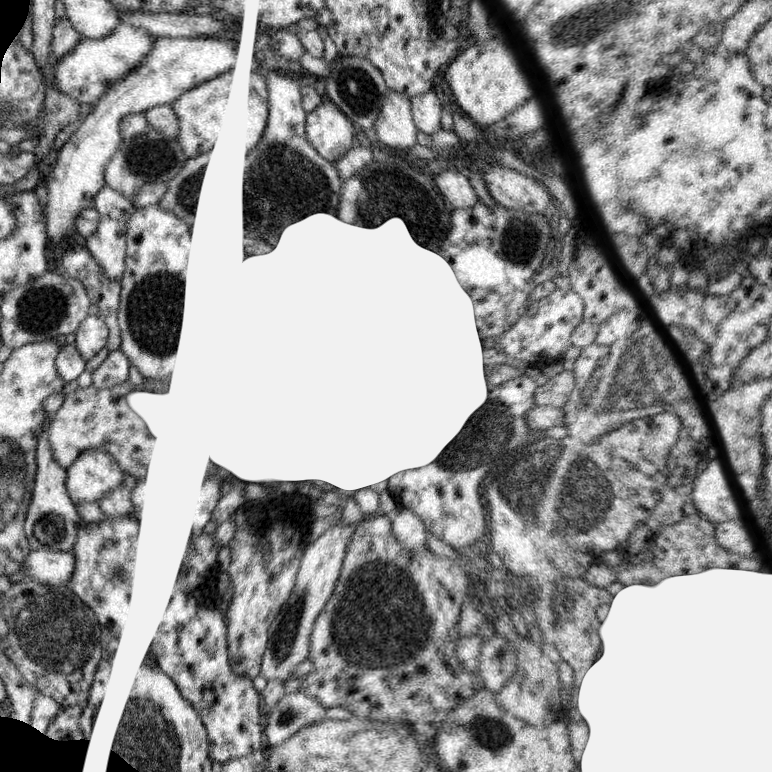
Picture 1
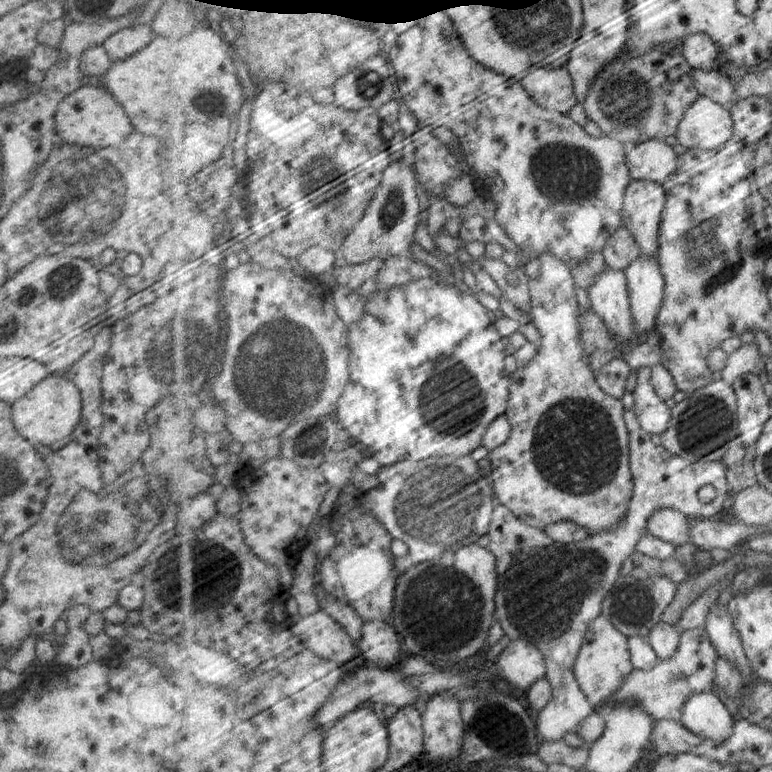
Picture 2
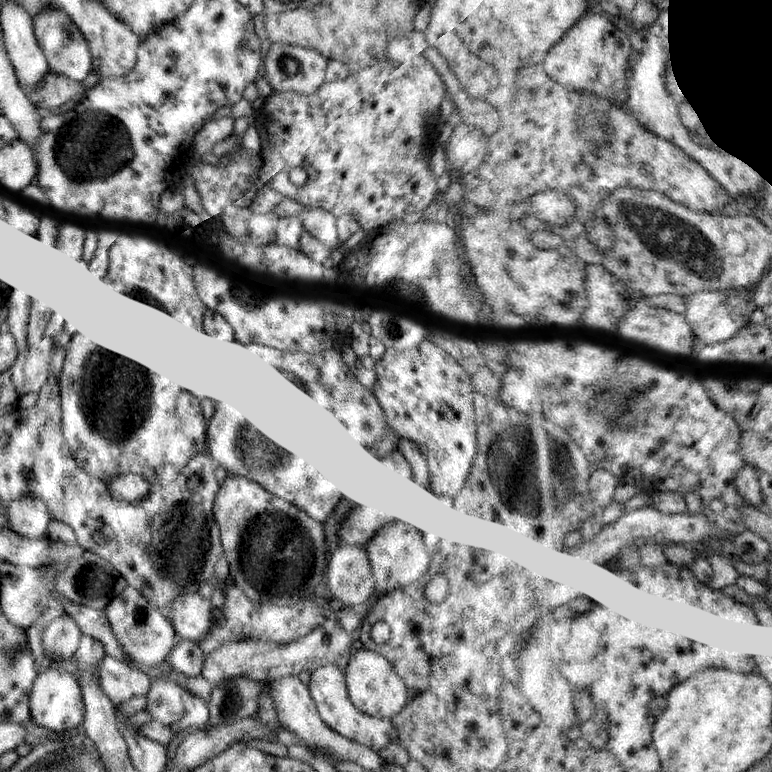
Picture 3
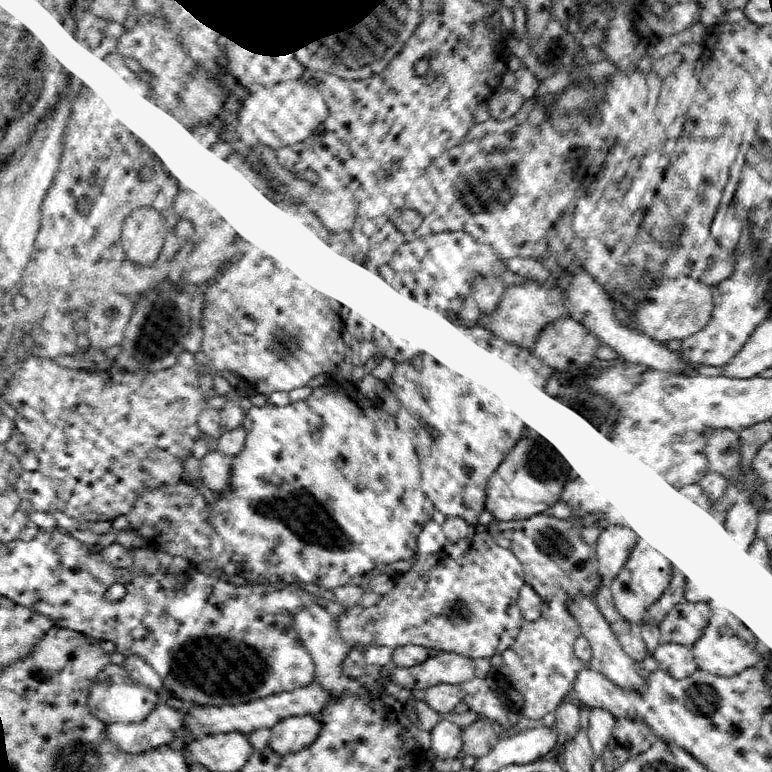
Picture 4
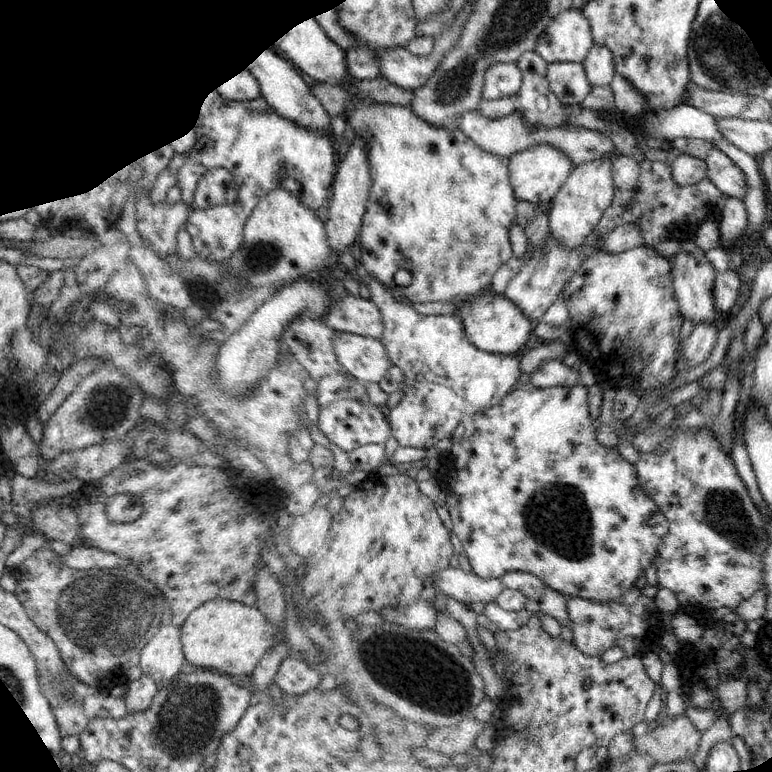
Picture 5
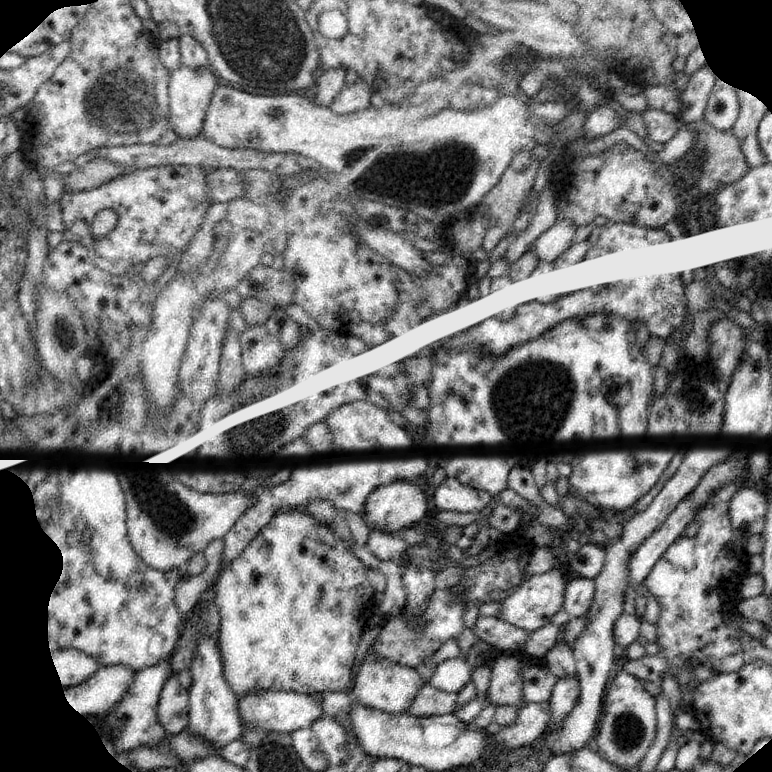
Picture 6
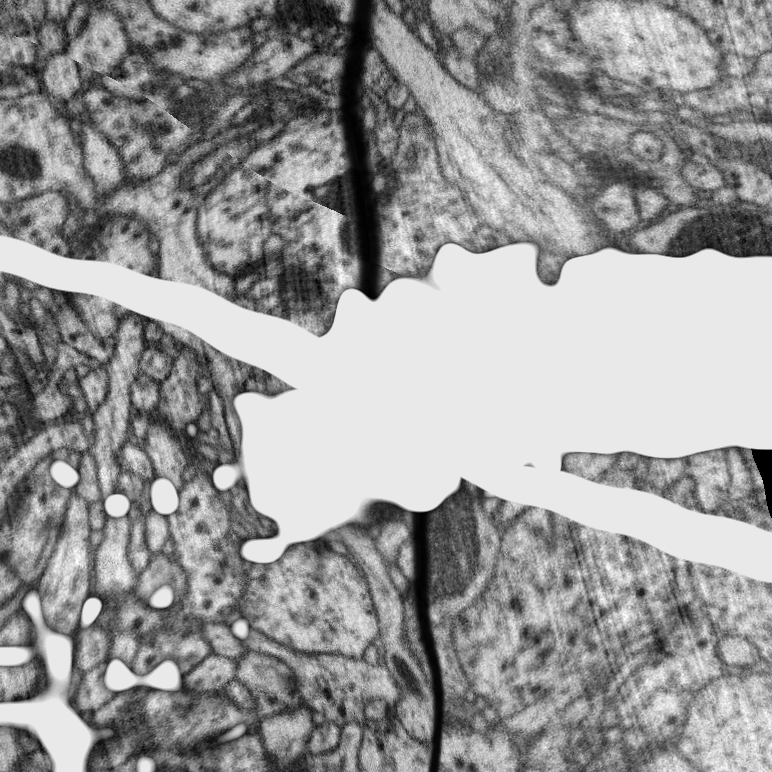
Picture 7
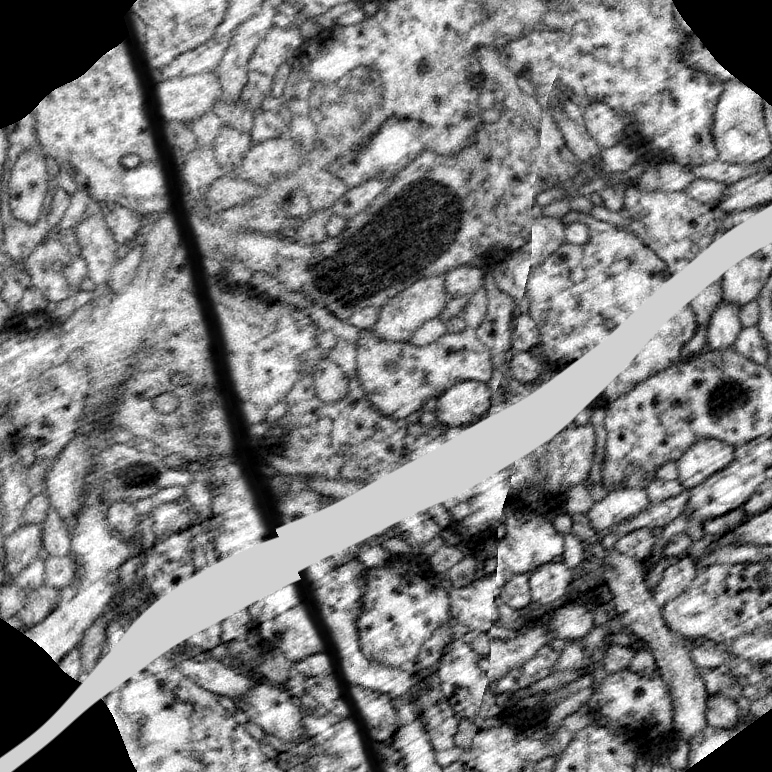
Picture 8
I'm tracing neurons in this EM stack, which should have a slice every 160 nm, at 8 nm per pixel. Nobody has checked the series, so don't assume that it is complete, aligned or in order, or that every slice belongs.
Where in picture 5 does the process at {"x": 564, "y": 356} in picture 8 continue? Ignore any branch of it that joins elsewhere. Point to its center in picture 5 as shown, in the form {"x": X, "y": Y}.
{"x": 438, "y": 204}

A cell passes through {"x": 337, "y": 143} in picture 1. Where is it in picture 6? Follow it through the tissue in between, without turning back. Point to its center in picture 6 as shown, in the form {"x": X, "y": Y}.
{"x": 391, "y": 689}

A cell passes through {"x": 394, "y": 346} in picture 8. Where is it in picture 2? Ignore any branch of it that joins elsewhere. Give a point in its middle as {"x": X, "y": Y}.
{"x": 432, "y": 506}

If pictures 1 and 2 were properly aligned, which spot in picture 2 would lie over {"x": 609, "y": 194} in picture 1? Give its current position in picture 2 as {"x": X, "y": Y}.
{"x": 192, "y": 685}

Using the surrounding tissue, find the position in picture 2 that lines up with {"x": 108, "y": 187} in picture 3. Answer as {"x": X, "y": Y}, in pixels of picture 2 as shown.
{"x": 557, "y": 225}

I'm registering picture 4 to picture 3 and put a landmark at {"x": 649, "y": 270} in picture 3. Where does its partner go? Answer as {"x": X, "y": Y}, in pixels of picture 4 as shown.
{"x": 218, "y": 119}

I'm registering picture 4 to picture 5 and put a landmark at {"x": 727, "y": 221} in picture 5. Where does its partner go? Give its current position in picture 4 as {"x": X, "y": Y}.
{"x": 509, "y": 711}

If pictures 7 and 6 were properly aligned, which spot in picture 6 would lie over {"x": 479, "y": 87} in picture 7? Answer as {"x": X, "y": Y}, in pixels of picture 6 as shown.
{"x": 517, "y": 86}

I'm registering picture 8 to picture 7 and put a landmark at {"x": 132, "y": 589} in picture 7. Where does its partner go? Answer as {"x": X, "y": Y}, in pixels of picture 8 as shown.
{"x": 721, "y": 471}

